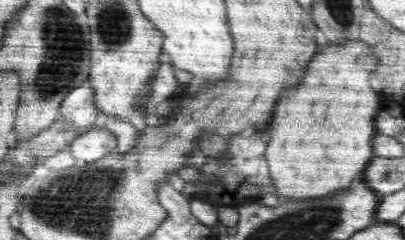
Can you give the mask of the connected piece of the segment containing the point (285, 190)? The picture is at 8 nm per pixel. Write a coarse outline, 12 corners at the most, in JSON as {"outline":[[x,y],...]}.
{"outline":[[362,41],[282,95],[265,149],[288,201],[346,191],[372,159]]}

